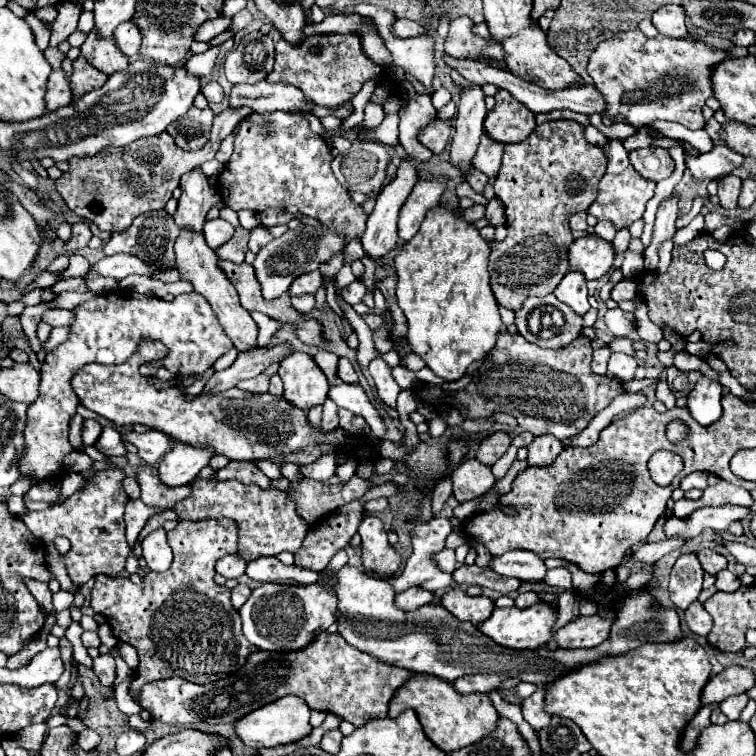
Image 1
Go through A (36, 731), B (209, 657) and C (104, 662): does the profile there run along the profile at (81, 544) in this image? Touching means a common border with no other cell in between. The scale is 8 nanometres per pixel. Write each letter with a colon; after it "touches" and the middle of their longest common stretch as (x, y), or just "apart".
A: apart
B: touches (103, 574)
C: apart

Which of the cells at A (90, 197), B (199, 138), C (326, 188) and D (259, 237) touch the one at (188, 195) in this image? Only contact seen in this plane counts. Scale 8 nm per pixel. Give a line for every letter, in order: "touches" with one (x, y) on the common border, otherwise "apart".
A: touches (187, 172)
B: apart
C: touches (218, 194)
D: apart

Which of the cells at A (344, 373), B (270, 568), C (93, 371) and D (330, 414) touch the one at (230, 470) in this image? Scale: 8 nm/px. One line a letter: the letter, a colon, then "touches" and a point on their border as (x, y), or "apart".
A: apart
B: apart
C: touches (240, 461)
D: apart

